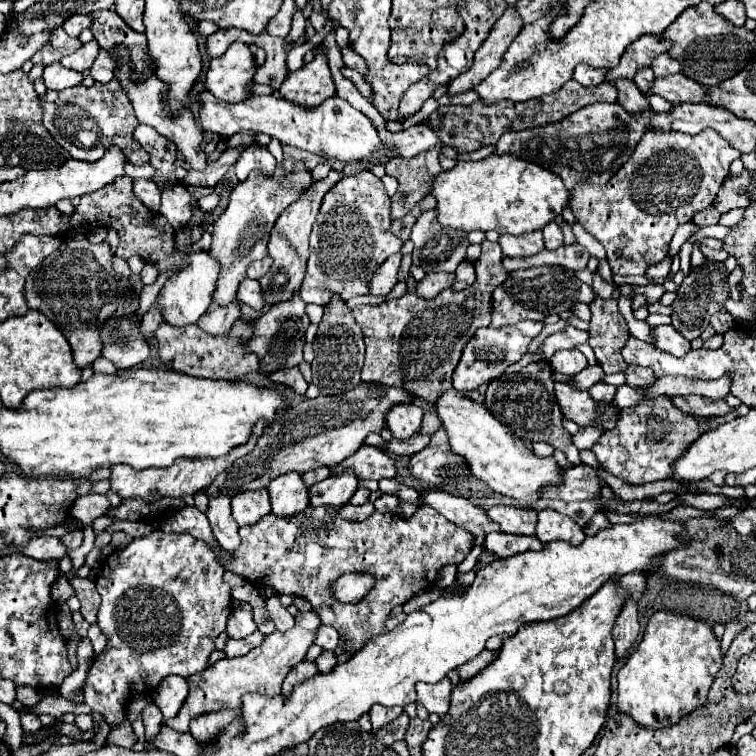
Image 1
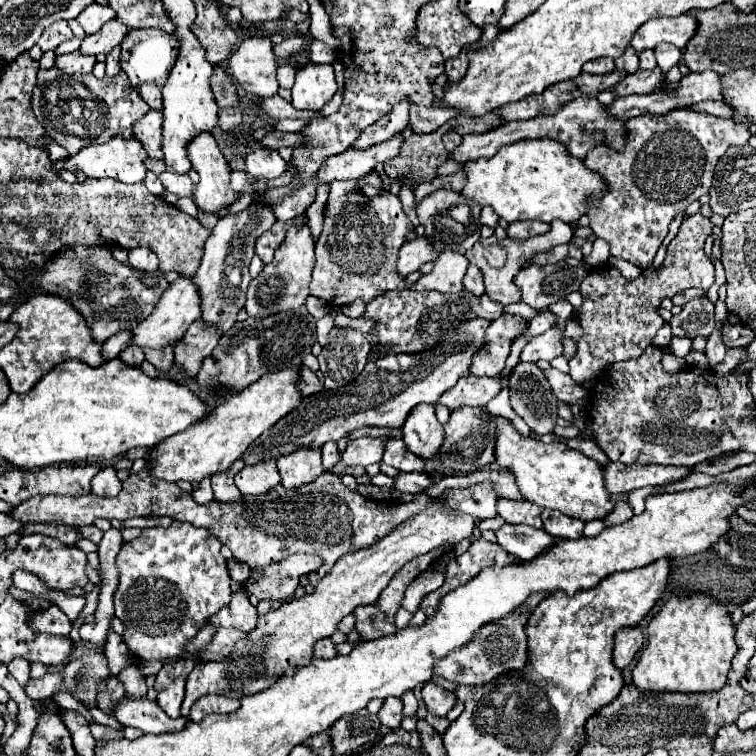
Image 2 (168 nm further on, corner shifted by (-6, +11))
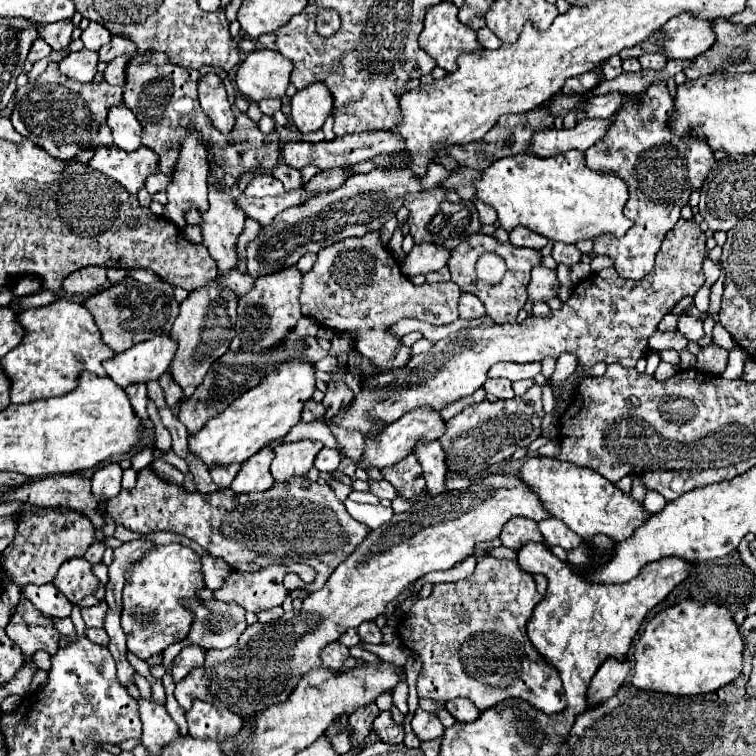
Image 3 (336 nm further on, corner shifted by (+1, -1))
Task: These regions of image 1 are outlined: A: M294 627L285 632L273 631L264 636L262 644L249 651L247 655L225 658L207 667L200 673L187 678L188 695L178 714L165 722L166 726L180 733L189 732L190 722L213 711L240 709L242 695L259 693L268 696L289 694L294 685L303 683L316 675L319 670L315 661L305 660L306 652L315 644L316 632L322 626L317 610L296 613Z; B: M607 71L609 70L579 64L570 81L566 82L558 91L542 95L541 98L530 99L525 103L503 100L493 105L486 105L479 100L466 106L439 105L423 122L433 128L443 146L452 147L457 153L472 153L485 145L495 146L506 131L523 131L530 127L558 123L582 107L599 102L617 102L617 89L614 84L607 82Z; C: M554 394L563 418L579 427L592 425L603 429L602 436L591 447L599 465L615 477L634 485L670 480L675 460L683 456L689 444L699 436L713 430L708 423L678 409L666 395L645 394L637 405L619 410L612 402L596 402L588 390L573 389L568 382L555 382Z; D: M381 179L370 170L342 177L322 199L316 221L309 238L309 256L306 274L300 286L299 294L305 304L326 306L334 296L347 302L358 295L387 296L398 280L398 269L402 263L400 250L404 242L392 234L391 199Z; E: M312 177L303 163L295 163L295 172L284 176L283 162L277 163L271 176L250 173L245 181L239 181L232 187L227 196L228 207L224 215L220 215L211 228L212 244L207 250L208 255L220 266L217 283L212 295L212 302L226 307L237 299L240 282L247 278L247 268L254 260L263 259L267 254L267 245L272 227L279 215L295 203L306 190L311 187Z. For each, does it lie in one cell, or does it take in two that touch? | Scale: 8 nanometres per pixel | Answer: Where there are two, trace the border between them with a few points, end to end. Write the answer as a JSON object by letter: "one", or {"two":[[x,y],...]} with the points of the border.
{"A":{"two":[[304,660],[300,660],[283,679],[281,693]]},"B":{"two":[[573,77],[584,85],[606,82]]},"C":{"two":[[619,410],[615,424],[611,428],[603,430]]},"D":{"two":[[399,252],[390,254],[372,273],[369,288],[371,293]]},"E":"one"}

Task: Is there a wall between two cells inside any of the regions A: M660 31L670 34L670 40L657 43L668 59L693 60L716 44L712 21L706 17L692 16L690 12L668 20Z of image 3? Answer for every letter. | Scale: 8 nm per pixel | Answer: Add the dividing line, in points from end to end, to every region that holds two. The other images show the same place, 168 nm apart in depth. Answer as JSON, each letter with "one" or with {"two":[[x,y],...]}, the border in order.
{"A":"one"}

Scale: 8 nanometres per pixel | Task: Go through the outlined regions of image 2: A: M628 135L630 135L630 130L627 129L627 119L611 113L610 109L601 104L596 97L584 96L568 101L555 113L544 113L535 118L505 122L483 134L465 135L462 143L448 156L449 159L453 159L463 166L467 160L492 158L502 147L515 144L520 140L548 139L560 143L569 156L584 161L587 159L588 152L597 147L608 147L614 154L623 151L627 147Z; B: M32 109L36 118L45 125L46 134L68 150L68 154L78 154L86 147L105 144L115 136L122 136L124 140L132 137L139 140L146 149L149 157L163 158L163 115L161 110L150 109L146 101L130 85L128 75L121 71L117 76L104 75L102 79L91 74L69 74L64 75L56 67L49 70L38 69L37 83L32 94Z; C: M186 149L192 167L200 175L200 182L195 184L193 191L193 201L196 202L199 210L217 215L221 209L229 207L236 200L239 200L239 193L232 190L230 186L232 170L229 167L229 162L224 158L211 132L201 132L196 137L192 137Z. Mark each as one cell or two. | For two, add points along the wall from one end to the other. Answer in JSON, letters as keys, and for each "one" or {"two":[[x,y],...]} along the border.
{"A":"one","B":{"two":[[150,109],[132,125],[133,136]]},"C":"one"}

